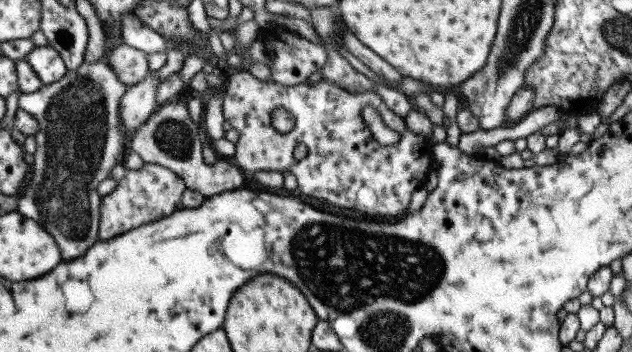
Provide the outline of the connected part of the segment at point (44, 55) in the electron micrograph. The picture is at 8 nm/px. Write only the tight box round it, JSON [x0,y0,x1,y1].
[23,46,67,84]

